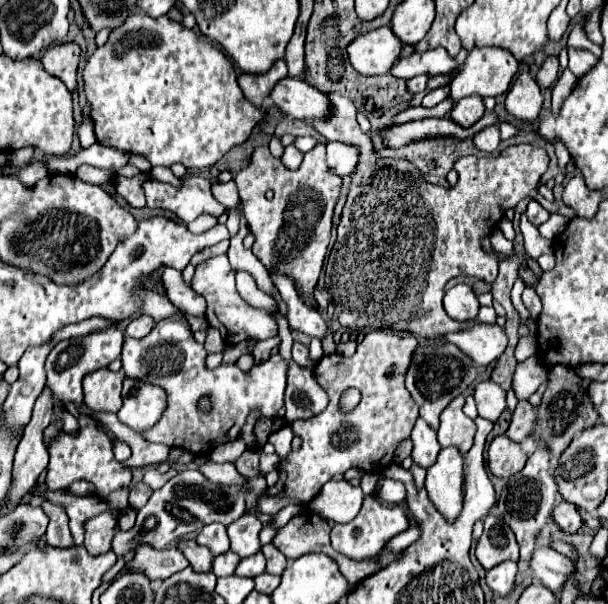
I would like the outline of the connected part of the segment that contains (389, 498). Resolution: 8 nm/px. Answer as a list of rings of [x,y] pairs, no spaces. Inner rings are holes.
[[[381,476],[381,480],[379,480],[379,484],[377,484],[377,494],[385,500],[385,502],[395,502],[395,504],[399,504],[399,502],[405,502],[405,498],[407,498],[407,490],[405,490],[405,486],[401,484],[401,482],[397,482],[397,480],[387,480],[387,478],[383,478]]]

